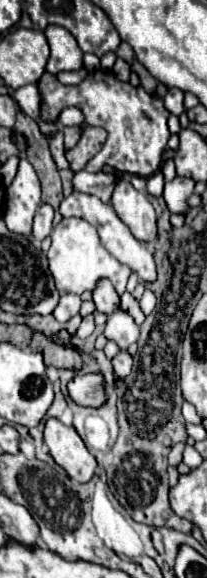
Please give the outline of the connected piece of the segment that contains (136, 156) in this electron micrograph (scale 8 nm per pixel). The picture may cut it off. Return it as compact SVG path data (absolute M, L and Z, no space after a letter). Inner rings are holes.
M99 70L99 80L95 74L89 74L77 86L65 86L57 82L53 74L45 72L37 86L43 98L43 120L55 120L63 108L75 106L85 118L83 126L101 126L107 130L107 142L101 152L87 164L87 172L101 172L103 166L111 166L117 172L127 172L145 178L159 170L167 140L171 136L167 128L169 112L165 110L161 98L147 94L141 86L135 88L129 82L117 80L117 76L109 70Z

